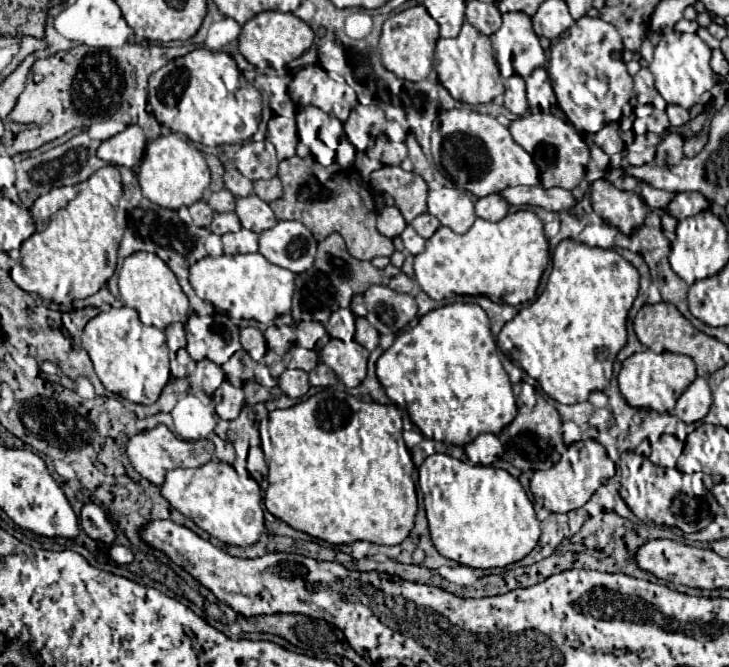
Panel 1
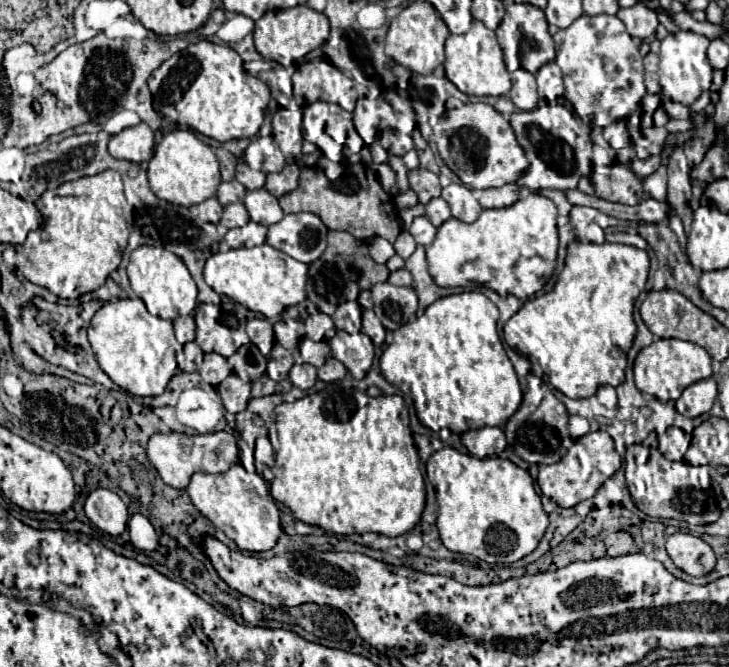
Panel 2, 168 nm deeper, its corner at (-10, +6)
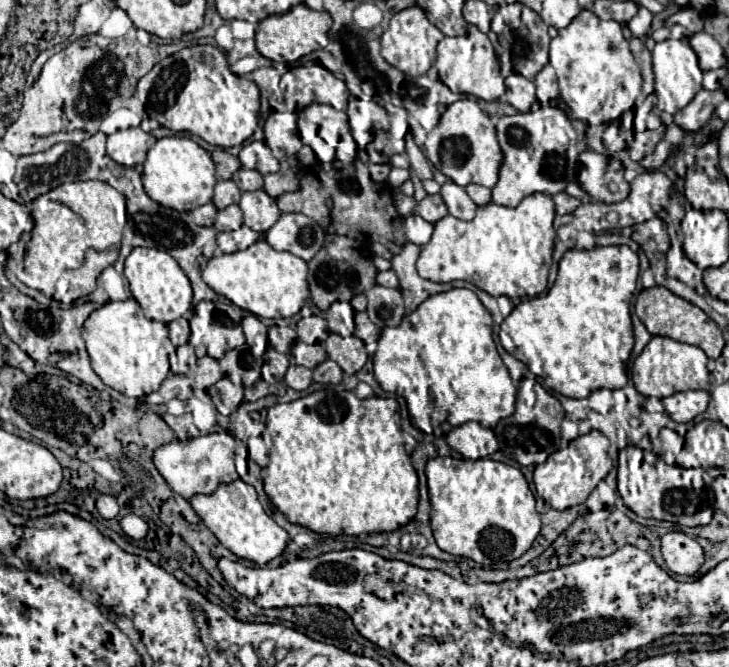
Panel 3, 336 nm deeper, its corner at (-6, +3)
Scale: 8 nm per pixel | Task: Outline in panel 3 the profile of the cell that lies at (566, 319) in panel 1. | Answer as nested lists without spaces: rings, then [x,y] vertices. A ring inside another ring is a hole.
[[[597,246],[593,250],[569,250],[569,252],[565,252],[565,256],[559,262],[557,280],[555,280],[553,288],[547,292],[547,296],[538,296],[522,301],[503,320],[501,330],[499,330],[501,346],[511,356],[521,360],[535,376],[539,376],[545,382],[545,388],[549,388],[549,390],[553,390],[557,394],[563,394],[563,396],[569,396],[569,398],[587,398],[593,390],[599,390],[599,388],[609,388],[609,390],[623,388],[627,384],[625,364],[627,364],[629,354],[633,350],[633,324],[631,324],[631,314],[629,314],[629,302],[631,302],[631,296],[633,296],[633,290],[635,290],[635,284],[637,284],[637,276],[639,276],[639,258],[637,258],[637,254],[629,246],[603,246],[603,248]]]

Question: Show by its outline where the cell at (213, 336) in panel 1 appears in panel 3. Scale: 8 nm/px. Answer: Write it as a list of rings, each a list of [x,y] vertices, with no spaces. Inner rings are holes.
[[[201,302],[193,310],[201,318],[203,344],[207,354],[213,358],[223,358],[227,350],[245,344],[241,330],[243,310],[231,302]]]

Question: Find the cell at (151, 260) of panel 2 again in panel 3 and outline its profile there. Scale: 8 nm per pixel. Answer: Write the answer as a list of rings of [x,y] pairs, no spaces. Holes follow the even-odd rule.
[[[135,248],[125,260],[125,276],[131,284],[133,298],[139,302],[149,320],[169,324],[171,320],[181,318],[191,308],[193,290],[189,278],[175,262],[175,258],[167,252],[161,252],[157,248]]]

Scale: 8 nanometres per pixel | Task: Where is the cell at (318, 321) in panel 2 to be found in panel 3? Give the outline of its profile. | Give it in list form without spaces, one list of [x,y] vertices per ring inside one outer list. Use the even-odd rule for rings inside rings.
[[[307,316],[307,318],[301,318],[297,322],[297,336],[299,340],[307,342],[307,344],[319,344],[319,342],[325,342],[327,336],[329,336],[329,330],[327,330],[327,322],[321,318],[321,316]]]

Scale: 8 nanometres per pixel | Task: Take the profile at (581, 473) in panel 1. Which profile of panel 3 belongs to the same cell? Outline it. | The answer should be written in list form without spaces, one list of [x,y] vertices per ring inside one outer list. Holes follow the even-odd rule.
[[[593,430],[589,434],[583,434],[569,442],[569,446],[559,448],[547,462],[535,466],[533,482],[537,494],[555,510],[567,510],[571,506],[583,504],[591,490],[607,476],[607,472],[613,468],[613,462],[607,454],[609,440],[601,432]]]

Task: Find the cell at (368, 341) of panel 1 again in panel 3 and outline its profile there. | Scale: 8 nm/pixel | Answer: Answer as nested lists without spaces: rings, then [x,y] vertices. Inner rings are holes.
[[[355,312],[355,336],[359,336],[365,342],[365,346],[369,346],[371,352],[377,346],[379,332],[381,330],[367,318],[365,312]]]

